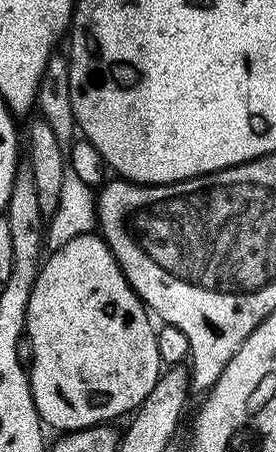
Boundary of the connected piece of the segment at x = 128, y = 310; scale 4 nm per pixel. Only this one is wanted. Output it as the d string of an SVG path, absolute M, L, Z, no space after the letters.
M88 234L73 238L72 241L65 243L55 252L50 253L42 261L39 273L35 279L35 285L29 298L27 307L27 323L25 325L26 335L31 336L31 364L29 360L29 379L31 382L31 397L35 403L35 409L39 411L40 421L44 425L59 428L63 432L72 432L78 428L88 428L94 424L105 424L115 422L118 416L126 417L134 413L141 402L153 390L153 386L161 375L161 361L157 354L156 329L151 328L152 317L145 307L138 294L131 291L131 283L125 278L125 274L119 268L119 263L115 261L115 255L111 253L111 248L103 241L102 235Z

